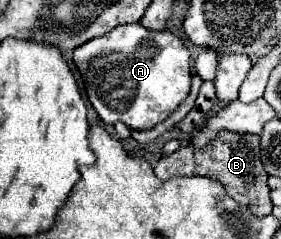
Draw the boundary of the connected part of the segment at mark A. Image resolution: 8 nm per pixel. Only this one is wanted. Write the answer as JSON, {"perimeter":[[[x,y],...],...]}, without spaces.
{"perimeter":[[[123,24],[123,26],[115,28],[115,30],[111,30],[109,36],[101,36],[101,38],[95,38],[95,40],[89,40],[87,44],[83,44],[79,50],[73,52],[73,60],[75,60],[75,64],[77,64],[77,68],[79,68],[81,76],[83,76],[85,90],[87,90],[87,96],[89,96],[91,104],[95,106],[95,110],[97,110],[99,118],[103,120],[103,124],[109,124],[109,126],[113,126],[115,122],[125,122],[131,130],[151,130],[153,126],[157,126],[159,122],[169,118],[177,110],[177,106],[189,96],[189,88],[191,88],[191,54],[185,48],[183,40],[179,36],[167,32],[167,30],[157,32],[157,30],[147,30],[141,24]]]}

